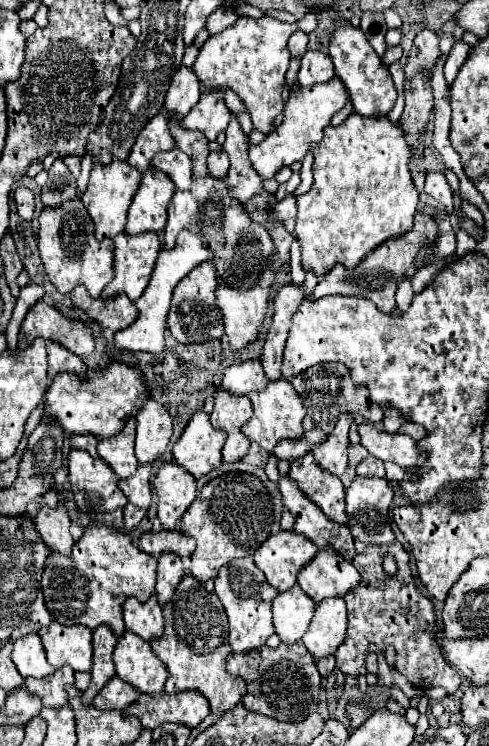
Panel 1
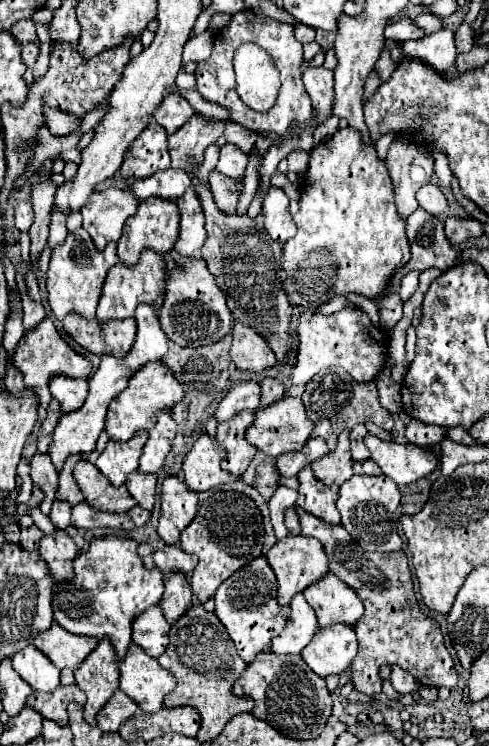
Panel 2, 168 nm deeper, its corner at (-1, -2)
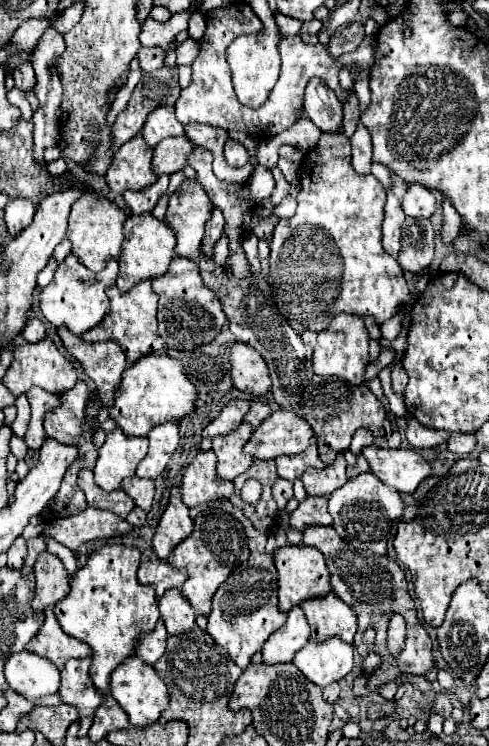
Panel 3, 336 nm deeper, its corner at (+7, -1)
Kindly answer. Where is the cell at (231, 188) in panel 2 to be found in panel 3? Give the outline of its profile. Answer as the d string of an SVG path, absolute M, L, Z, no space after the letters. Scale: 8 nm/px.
M212 205L212 211L210 211L210 219L206 221L206 235L204 235L204 251L206 253L212 253L216 241L220 239L222 235L222 229L224 229L226 221L224 221L224 215L218 207Z

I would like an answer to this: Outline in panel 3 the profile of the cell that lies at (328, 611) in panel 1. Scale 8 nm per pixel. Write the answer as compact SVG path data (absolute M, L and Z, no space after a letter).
M330 637L322 643L308 641L294 657L294 665L312 683L326 687L332 681L340 681L352 669L354 647L338 637Z

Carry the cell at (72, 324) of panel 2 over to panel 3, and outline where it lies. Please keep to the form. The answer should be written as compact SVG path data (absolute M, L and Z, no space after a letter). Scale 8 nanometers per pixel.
M58 327L58 335L66 351L82 363L84 373L96 383L94 387L102 405L110 407L114 401L114 389L128 367L122 347L116 341L86 343L82 337L72 335L68 327Z

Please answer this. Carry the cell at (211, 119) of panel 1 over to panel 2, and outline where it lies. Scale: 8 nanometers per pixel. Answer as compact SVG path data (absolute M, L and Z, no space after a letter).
M194 114L182 130L168 136L168 152L174 168L188 170L190 160L196 164L204 162L204 150L214 144L224 132L224 122L206 120L204 116Z

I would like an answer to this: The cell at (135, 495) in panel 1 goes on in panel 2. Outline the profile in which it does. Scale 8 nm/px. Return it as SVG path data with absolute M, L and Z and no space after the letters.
M136 470L128 476L126 488L142 508L152 510L154 494L156 494L156 476L154 474L142 474Z

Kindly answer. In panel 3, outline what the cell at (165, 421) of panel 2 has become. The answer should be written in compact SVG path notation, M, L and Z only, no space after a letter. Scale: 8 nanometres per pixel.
M176 423L156 425L150 429L148 439L150 439L150 449L148 449L146 457L138 463L136 475L146 477L146 479L156 479L164 471L164 467L170 461L170 455L174 453L174 449L180 443L178 425Z

